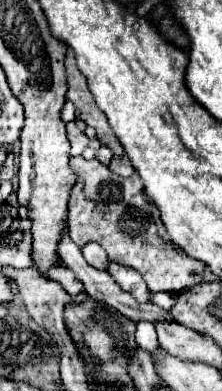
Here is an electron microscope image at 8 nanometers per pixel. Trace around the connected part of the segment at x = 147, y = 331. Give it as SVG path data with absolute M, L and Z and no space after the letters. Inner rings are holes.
M148 321L136 323L136 343L138 343L144 351L148 351L152 357L154 357L154 353L160 349L156 331L154 331L154 327L152 327Z

